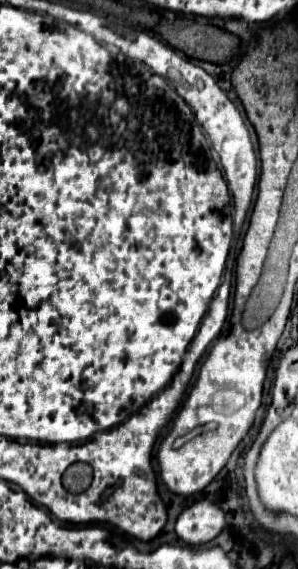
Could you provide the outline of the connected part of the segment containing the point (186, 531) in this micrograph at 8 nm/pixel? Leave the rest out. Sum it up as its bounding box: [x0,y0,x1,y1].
[175,500,223,546]

